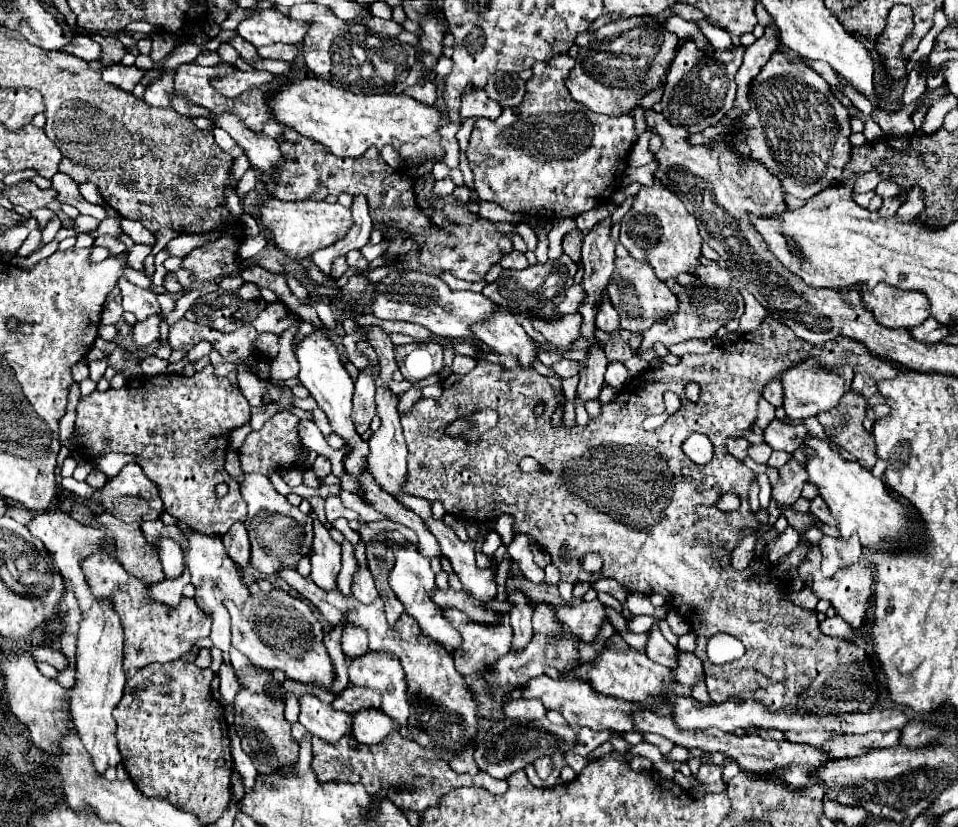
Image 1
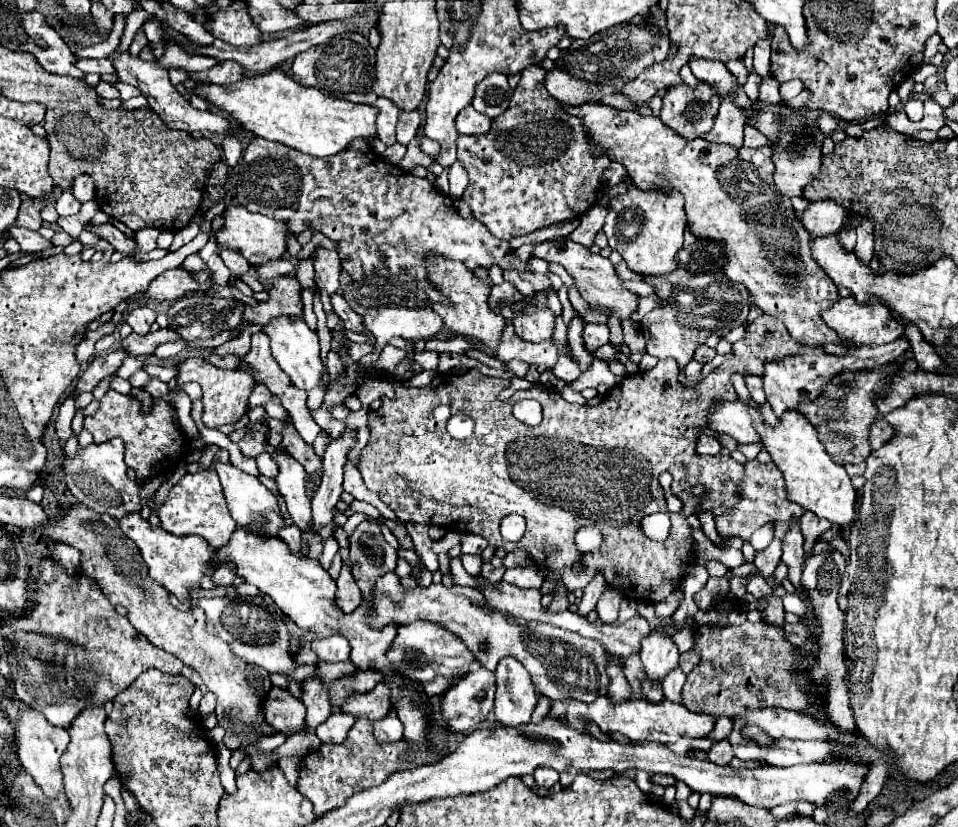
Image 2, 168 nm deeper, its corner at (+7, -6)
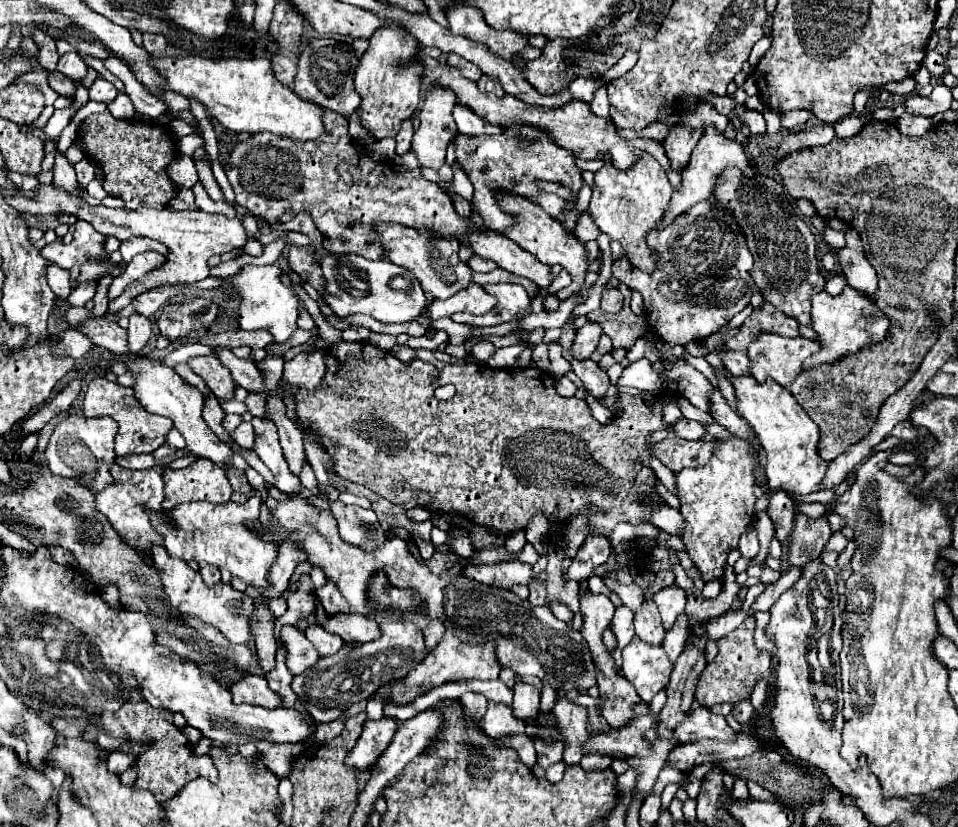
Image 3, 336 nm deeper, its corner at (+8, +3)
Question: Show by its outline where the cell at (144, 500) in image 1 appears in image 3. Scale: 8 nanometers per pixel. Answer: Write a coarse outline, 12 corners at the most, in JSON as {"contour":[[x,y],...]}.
{"contour":[[72,410],[50,434],[50,470],[110,484],[116,422]]}

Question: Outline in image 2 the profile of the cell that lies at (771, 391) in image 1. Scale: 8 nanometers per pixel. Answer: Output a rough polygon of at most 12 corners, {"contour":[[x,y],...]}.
{"contour":[[745,377],[747,389],[755,403],[765,403],[763,379]]}

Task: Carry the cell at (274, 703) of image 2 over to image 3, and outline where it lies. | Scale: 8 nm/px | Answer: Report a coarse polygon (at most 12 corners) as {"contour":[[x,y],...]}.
{"contour":[[244,676],[228,686],[234,704],[280,706],[264,676]]}

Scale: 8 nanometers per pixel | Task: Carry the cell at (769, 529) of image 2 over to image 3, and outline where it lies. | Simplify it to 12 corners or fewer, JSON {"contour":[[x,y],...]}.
{"contour":[[752,526],[740,536],[742,558],[758,554],[758,538]]}

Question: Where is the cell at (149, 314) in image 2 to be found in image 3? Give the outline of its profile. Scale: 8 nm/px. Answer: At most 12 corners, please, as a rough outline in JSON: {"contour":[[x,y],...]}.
{"contour":[[132,314],[128,350],[138,354],[152,334],[150,320]]}

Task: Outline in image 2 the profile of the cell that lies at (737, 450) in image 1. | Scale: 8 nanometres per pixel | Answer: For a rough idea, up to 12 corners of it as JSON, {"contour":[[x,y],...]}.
{"contour":[[699,437],[701,453],[719,455],[723,445],[715,437]]}

